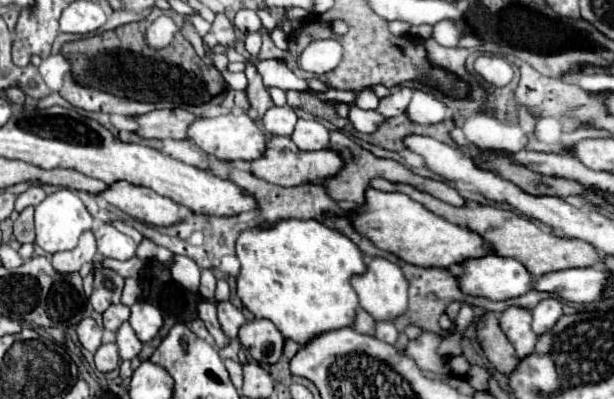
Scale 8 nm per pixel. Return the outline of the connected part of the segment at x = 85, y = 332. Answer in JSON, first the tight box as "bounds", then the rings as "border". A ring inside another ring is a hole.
{"bounds":[76,317,102,353],"border":[[[92,317],[82,319],[76,325],[76,333],[78,333],[78,341],[82,343],[82,347],[88,349],[90,353],[94,353],[102,343],[102,331],[100,331],[100,327],[96,325],[96,321]]]}

